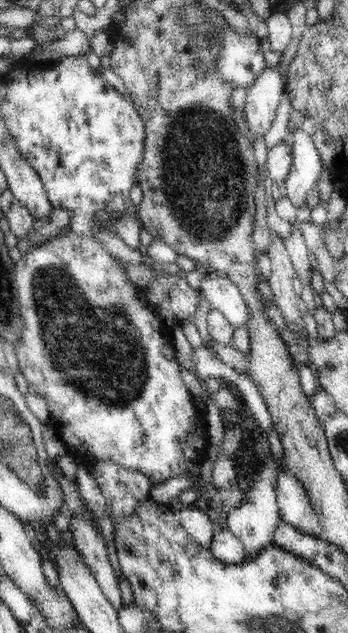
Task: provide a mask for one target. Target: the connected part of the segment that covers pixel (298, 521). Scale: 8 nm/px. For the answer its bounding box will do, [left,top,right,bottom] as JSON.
[277,469,323,538]

